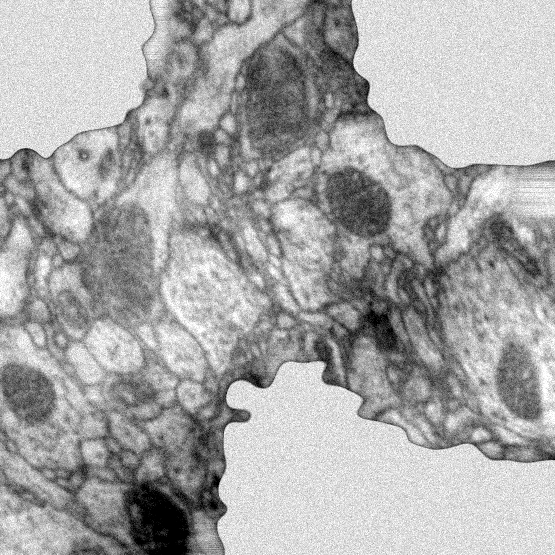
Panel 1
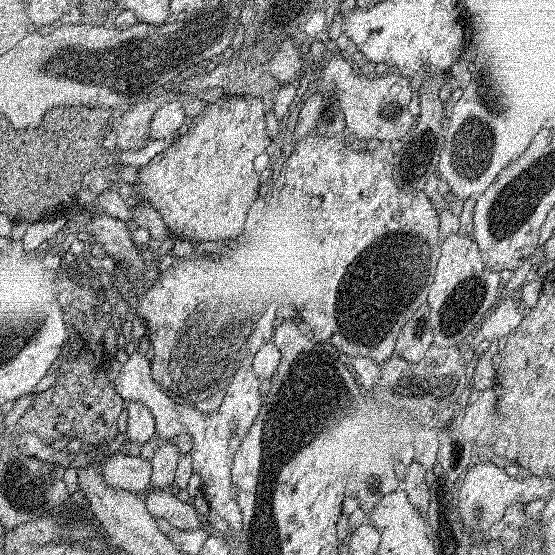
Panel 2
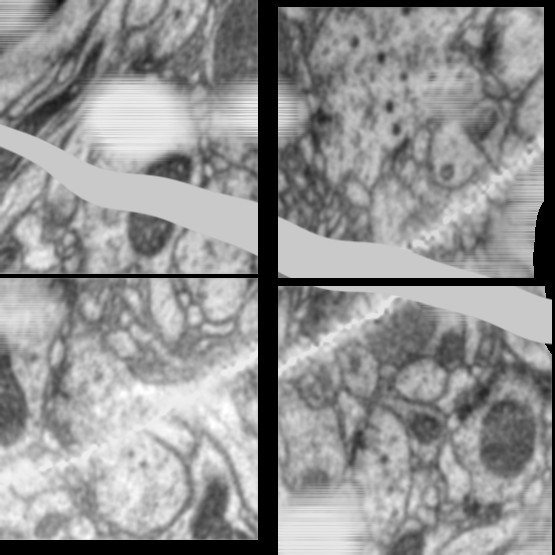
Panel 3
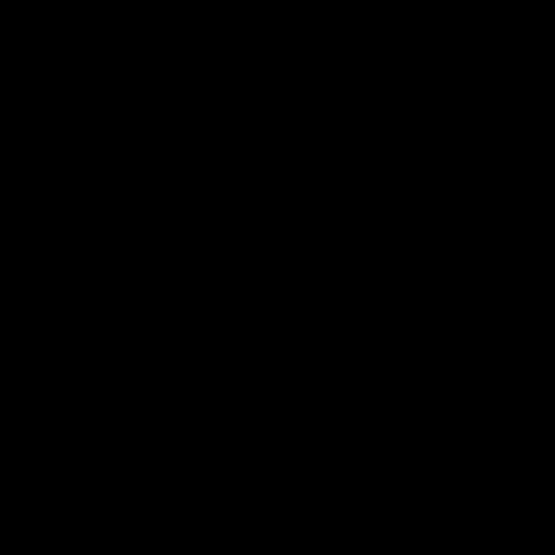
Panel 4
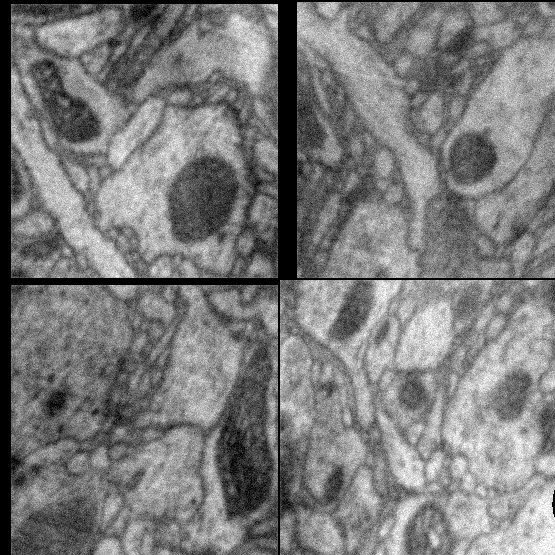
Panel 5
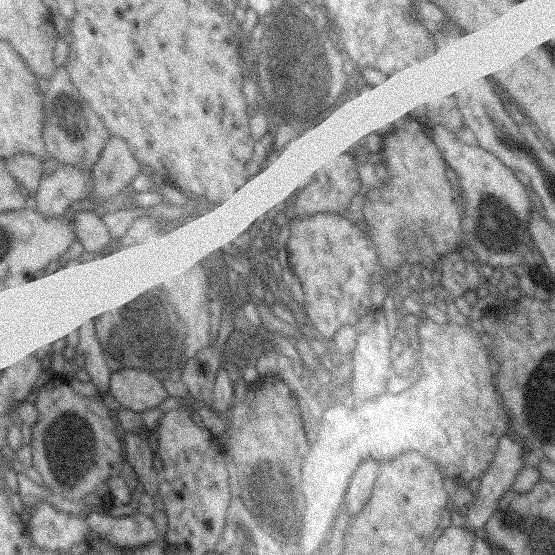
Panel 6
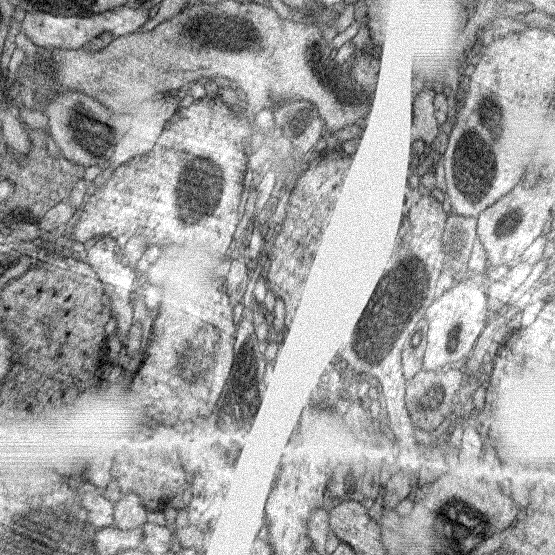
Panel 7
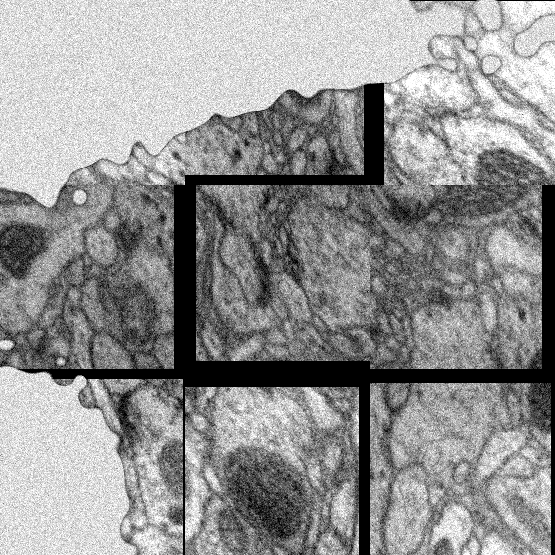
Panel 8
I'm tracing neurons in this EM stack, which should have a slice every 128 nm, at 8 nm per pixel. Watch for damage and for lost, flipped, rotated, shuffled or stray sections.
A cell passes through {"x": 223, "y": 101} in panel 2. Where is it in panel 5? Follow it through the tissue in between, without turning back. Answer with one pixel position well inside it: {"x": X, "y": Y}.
{"x": 184, "y": 189}

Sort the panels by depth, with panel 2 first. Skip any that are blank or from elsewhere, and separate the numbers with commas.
2, 7, 5, 1, 3, 6, 8

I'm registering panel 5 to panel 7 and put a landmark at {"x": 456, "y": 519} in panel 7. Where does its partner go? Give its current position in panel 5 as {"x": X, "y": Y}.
{"x": 447, "y": 527}

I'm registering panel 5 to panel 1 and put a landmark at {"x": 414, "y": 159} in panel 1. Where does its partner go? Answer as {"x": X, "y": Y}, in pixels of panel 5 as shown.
{"x": 136, "y": 159}

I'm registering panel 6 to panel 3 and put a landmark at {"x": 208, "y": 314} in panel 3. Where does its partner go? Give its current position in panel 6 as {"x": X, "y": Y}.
{"x": 332, "y": 324}

